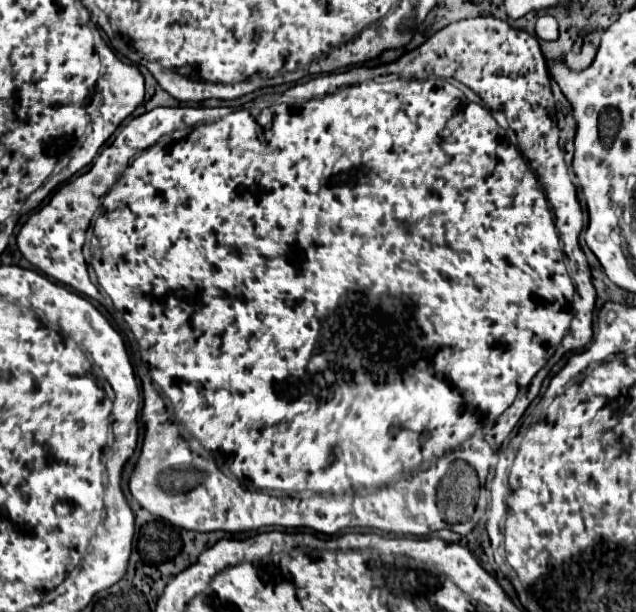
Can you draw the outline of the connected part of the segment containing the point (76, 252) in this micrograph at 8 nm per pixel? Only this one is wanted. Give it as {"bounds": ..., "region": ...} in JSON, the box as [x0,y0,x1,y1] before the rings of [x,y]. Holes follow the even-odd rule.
{"bounds":[17,17,596,535],"region":[[[475,17],[475,19],[463,19],[463,21],[455,21],[455,23],[451,23],[451,25],[447,25],[447,27],[443,27],[443,29],[439,29],[439,31],[437,31],[437,33],[435,33],[435,35],[433,35],[433,37],[429,37],[429,39],[427,39],[427,41],[425,41],[425,43],[423,43],[423,45],[421,45],[421,47],[417,47],[417,49],[413,49],[413,51],[409,51],[409,53],[405,53],[405,55],[401,55],[401,57],[399,57],[399,59],[397,59],[397,61],[393,61],[393,63],[383,63],[383,65],[379,65],[379,67],[365,67],[365,65],[361,65],[361,67],[353,67],[353,69],[349,69],[349,71],[345,71],[345,73],[329,73],[329,75],[319,75],[319,77],[313,77],[313,79],[311,79],[311,81],[307,81],[307,83],[299,83],[299,85],[293,85],[293,87],[291,87],[291,89],[289,89],[289,91],[287,91],[287,95],[291,95],[291,97],[299,97],[299,99],[295,99],[295,101],[293,101],[293,103],[291,103],[291,105],[285,105],[285,103],[279,103],[279,105],[271,105],[271,107],[267,107],[267,109],[261,109],[261,111],[259,111],[259,113],[257,113],[257,115],[253,115],[253,113],[251,113],[251,109],[249,109],[249,107],[241,107],[241,109],[235,109],[235,111],[233,111],[233,109],[227,109],[227,107],[215,107],[215,109],[205,109],[205,107],[199,107],[199,109],[195,109],[195,107],[157,107],[157,109],[153,109],[153,111],[147,111],[147,113],[143,113],[143,115],[139,115],[139,117],[135,117],[135,119],[131,119],[131,121],[129,121],[129,123],[125,123],[125,125],[123,125],[123,127],[121,127],[121,129],[119,129],[119,133],[117,133],[117,137],[115,137],[115,141],[113,141],[113,143],[111,143],[111,145],[107,145],[107,147],[105,147],[105,149],[103,149],[103,151],[101,151],[101,153],[99,153],[99,155],[97,155],[97,157],[95,157],[95,163],[93,163],[93,165],[91,165],[91,169],[89,169],[89,171],[87,171],[87,173],[83,173],[83,175],[79,175],[79,177],[73,177],[73,179],[71,179],[71,181],[67,181],[67,183],[65,183],[65,185],[63,185],[63,187],[59,187],[59,189],[57,189],[57,191],[55,191],[55,193],[53,193],[53,197],[51,197],[51,201],[49,201],[49,203],[47,203],[47,205],[43,205],[43,207],[41,207],[41,209],[39,209],[39,211],[37,211],[37,213],[33,213],[33,215],[31,215],[31,217],[29,217],[29,219],[27,219],[27,223],[25,223],[25,225],[23,225],[23,227],[21,227],[21,231],[19,231],[19,235],[17,235],[17,247],[19,247],[19,251],[21,251],[21,253],[23,253],[23,257],[25,257],[25,259],[27,259],[27,261],[29,261],[29,263],[31,263],[31,265],[35,265],[35,267],[37,267],[37,269],[39,269],[39,271],[41,271],[41,273],[45,273],[45,275],[47,275],[47,277],[49,277],[49,279],[55,279],[55,281],[57,281],[57,283],[61,283],[61,285],[67,285],[67,287],[71,287],[71,289],[73,289],[73,291],[77,291],[77,293],[81,293],[81,295],[87,295],[87,297],[91,297],[91,299],[95,299],[95,301],[99,301],[99,303],[101,303],[101,305],[105,305],[105,303],[107,303],[107,297],[109,297],[109,299],[111,299],[111,301],[113,301],[113,305],[115,305],[115,307],[119,307],[119,311],[121,311],[121,313],[123,313],[123,319],[125,319],[125,323],[127,323],[127,325],[129,325],[129,329],[131,329],[131,333],[133,333],[133,337],[135,337],[135,341],[137,341],[137,343],[139,343],[139,345],[141,345],[141,351],[143,351],[143,363],[145,363],[145,365],[147,365],[147,369],[146,369],[146,367],[145,367],[145,366],[140,366],[140,367],[138,367],[138,368],[137,368],[137,372],[138,372],[138,373],[139,373],[139,374],[138,374],[138,377],[139,377],[139,381],[140,381],[140,385],[141,385],[141,390],[142,390],[142,394],[143,394],[143,398],[144,398],[144,400],[143,400],[143,408],[142,408],[142,410],[141,410],[141,421],[143,421],[143,427],[144,427],[144,429],[145,429],[145,441],[143,441],[143,445],[141,445],[141,453],[139,453],[139,459],[137,459],[137,463],[135,463],[135,465],[133,465],[133,471],[131,471],[131,475],[129,475],[129,491],[131,491],[131,495],[133,495],[133,497],[135,497],[135,499],[137,499],[137,501],[139,501],[139,505],[141,505],[141,507],[143,507],[143,509],[147,509],[147,511],[149,511],[149,513],[153,513],[153,515],[155,515],[155,517],[161,517],[161,519],[165,519],[165,521],[169,521],[169,523],[171,523],[171,525],[177,525],[177,527],[183,527],[183,529],[189,529],[189,531],[197,531],[197,533],[209,533],[209,531],[219,531],[219,529],[221,529],[221,531],[229,531],[229,533],[245,533],[245,531],[255,531],[255,529],[261,529],[261,527],[285,527],[285,529],[299,529],[299,527],[307,527],[307,529],[313,529],[313,531],[319,531],[319,533],[325,533],[325,535],[335,535],[335,533],[339,533],[339,531],[343,531],[343,529],[347,529],[347,527],[373,527],[373,529],[381,529],[381,531],[385,531],[385,533],[397,533],[397,535],[427,535],[427,533],[435,533],[435,531],[441,531],[441,529],[449,529],[449,523],[455,523],[455,521],[463,521],[463,531],[455,531],[455,533],[459,533],[459,535],[467,535],[467,533],[471,533],[471,531],[473,531],[473,529],[475,529],[475,527],[477,527],[477,523],[479,523],[479,521],[481,521],[481,519],[483,519],[483,515],[485,515],[485,509],[487,509],[487,501],[485,501],[485,483],[486,483],[486,480],[487,480],[487,476],[488,476],[488,473],[489,473],[489,468],[490,468],[490,467],[491,467],[491,465],[492,465],[492,464],[493,464],[493,463],[494,463],[494,462],[495,462],[495,461],[497,461],[497,458],[495,458],[495,455],[497,455],[497,452],[498,452],[498,451],[499,451],[499,450],[500,450],[500,448],[501,448],[501,447],[502,447],[502,445],[503,445],[503,444],[504,444],[504,442],[505,442],[505,441],[506,441],[506,439],[507,439],[507,438],[508,438],[508,437],[509,437],[509,433],[511,433],[511,432],[512,432],[512,431],[513,431],[513,429],[514,429],[514,428],[515,428],[515,427],[516,427],[516,425],[517,425],[517,424],[518,424],[518,422],[519,422],[519,420],[520,420],[520,419],[521,419],[521,417],[522,417],[522,416],[523,416],[523,414],[524,414],[524,413],[525,413],[525,409],[527,409],[527,407],[529,407],[529,403],[531,403],[531,401],[533,401],[533,399],[535,399],[535,397],[537,397],[537,393],[535,393],[535,391],[533,391],[533,389],[531,389],[531,387],[533,387],[533,383],[531,383],[531,379],[533,379],[533,377],[535,377],[535,373],[537,373],[537,371],[539,371],[539,369],[543,369],[543,367],[545,367],[545,365],[547,365],[547,361],[549,361],[549,357],[551,357],[551,355],[553,355],[553,353],[555,353],[555,349],[557,349],[557,345],[559,345],[559,343],[561,343],[561,339],[563,339],[563,337],[565,337],[565,335],[567,335],[567,333],[571,333],[571,331],[573,331],[573,335],[581,335],[581,343],[579,343],[579,345],[581,345],[581,349],[583,349],[583,347],[585,347],[585,345],[587,345],[587,343],[589,343],[589,341],[591,341],[591,335],[593,335],[593,329],[591,329],[591,327],[593,327],[593,319],[594,319],[594,315],[595,315],[595,310],[596,310],[596,289],[595,289],[595,287],[593,287],[593,283],[591,283],[591,271],[589,271],[589,265],[587,265],[587,257],[585,257],[585,253],[583,253],[583,251],[581,251],[581,247],[579,247],[579,233],[581,233],[581,231],[582,231],[582,229],[583,229],[583,215],[581,215],[581,205],[579,205],[579,201],[577,201],[577,191],[575,191],[575,185],[573,185],[573,183],[571,183],[571,179],[569,179],[569,173],[567,173],[567,165],[565,165],[565,161],[563,161],[563,151],[561,151],[561,147],[559,147],[559,129],[558,129],[558,127],[557,127],[557,121],[555,121],[555,99],[553,99],[553,93],[551,93],[551,87],[549,87],[549,73],[547,73],[547,65],[545,65],[545,59],[543,59],[543,55],[541,55],[541,49],[539,49],[539,43],[537,43],[537,39],[535,39],[535,37],[531,37],[531,35],[529,35],[529,33],[525,33],[525,31],[521,31],[521,29],[513,29],[513,27],[511,27],[511,25],[509,25],[509,23],[507,23],[507,21],[501,21],[501,19],[495,19],[495,17]],[[443,77],[453,77],[453,79],[457,79],[457,81],[461,81],[461,83],[463,83],[463,85],[467,85],[467,87],[469,87],[469,89],[473,89],[473,93],[475,93],[475,95],[477,95],[477,97],[479,97],[479,99],[481,99],[481,101],[483,101],[483,103],[485,103],[485,105],[487,105],[487,107],[489,107],[489,109],[491,109],[491,111],[499,111],[499,109],[503,109],[503,113],[505,113],[505,115],[507,115],[507,121],[508,121],[508,123],[509,123],[509,128],[510,128],[510,129],[511,129],[511,130],[512,130],[512,131],[515,131],[515,135],[517,135],[517,145],[513,145],[513,143],[511,143],[511,141],[509,141],[509,139],[507,139],[507,133],[505,133],[505,129],[503,129],[503,127],[499,127],[499,125],[497,125],[497,121],[495,121],[495,119],[493,119],[493,115],[491,115],[491,113],[489,113],[489,109],[485,109],[485,107],[483,107],[483,105],[477,105],[477,103],[475,103],[475,101],[469,101],[469,99],[467,99],[467,95],[465,95],[465,93],[463,93],[463,91],[461,91],[461,89],[457,89],[457,87],[455,87],[455,85],[451,85],[451,83],[449,83],[449,81],[447,81],[447,79],[443,79]],[[257,131],[261,131],[261,133],[263,133],[263,139],[265,139],[265,141],[263,141],[263,139],[261,139],[261,137],[257,137]],[[541,183],[543,183],[543,189],[545,189],[545,193],[547,193],[547,199],[549,199],[549,201],[551,201],[551,205],[553,205],[553,213],[555,213],[555,225],[557,225],[557,227],[555,227],[555,225],[553,225],[553,215],[551,215],[551,211],[549,211],[549,205],[547,205],[547,201],[545,201],[545,193],[543,193],[543,189],[541,189]],[[97,207],[99,207],[99,213],[97,213],[97,217],[95,217],[95,223],[93,223],[93,237],[91,237],[91,245],[89,245],[89,253],[91,253],[91,259],[89,259],[89,267],[91,267],[91,269],[93,269],[93,273],[95,273],[95,277],[97,277],[97,285],[99,285],[99,287],[101,287],[101,291],[103,291],[103,293],[105,293],[105,295],[107,295],[107,297],[101,297],[101,293],[97,293],[97,289],[93,289],[93,283],[91,283],[91,279],[89,279],[89,273],[87,273],[87,263],[85,263],[85,259],[83,259],[83,255],[81,255],[81,245],[83,245],[83,241],[85,241],[85,231],[87,231],[87,227],[89,227],[89,221],[91,221],[91,219],[93,219],[93,213],[95,213],[95,211],[97,211]],[[171,231],[173,231],[173,257],[169,257],[169,255],[163,255],[163,251],[165,251],[165,243],[157,243],[157,241],[167,241],[167,237],[165,237],[165,235],[167,235],[167,233],[171,233]],[[154,383],[155,383],[155,385],[159,385],[159,387],[161,387],[161,391],[163,391],[163,395],[165,395],[165,397],[167,397],[167,399],[169,399],[169,401],[171,401],[171,405],[173,405],[173,411],[175,411],[175,419],[177,419],[177,421],[179,421],[179,423],[181,423],[181,425],[183,425],[183,427],[185,427],[185,429],[187,429],[187,431],[189,431],[189,433],[191,433],[191,437],[193,437],[193,439],[197,439],[197,441],[199,441],[199,443],[201,443],[201,445],[203,445],[203,449],[205,449],[205,451],[207,451],[207,455],[209,455],[209,457],[211,457],[211,459],[213,459],[213,461],[209,461],[209,463],[189,463],[189,457],[193,457],[193,453],[191,453],[191,451],[189,451],[189,445],[187,445],[187,441],[185,441],[185,439],[181,439],[181,425],[177,425],[177,421],[173,421],[173,417],[171,417],[171,415],[169,415],[169,411],[167,411],[167,407],[165,407],[165,401],[164,401],[164,397],[163,397],[163,395],[162,395],[162,393],[161,393],[161,392],[160,392],[160,391],[159,391],[159,390],[158,390],[158,389],[156,389],[156,388],[155,388],[155,387],[154,387]],[[461,443],[465,443],[465,459],[469,459],[469,461],[467,461],[467,463],[465,463],[465,461],[461,461],[461,453],[459,453],[459,447],[457,447],[457,445],[461,445]],[[219,465],[221,465],[221,467],[225,467],[225,469],[227,469],[227,471],[229,471],[229,473],[231,473],[231,475],[233,475],[233,479],[229,479],[229,477],[227,477],[227,475],[225,475],[225,473],[223,473],[223,471],[221,471],[221,469],[219,469]]]}

